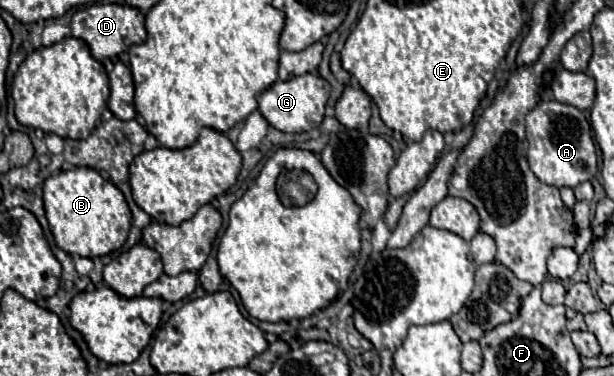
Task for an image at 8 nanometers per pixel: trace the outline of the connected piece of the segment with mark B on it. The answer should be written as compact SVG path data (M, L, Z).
M71 168L45 180L43 206L55 244L67 254L97 258L121 248L131 228L131 212L123 194L93 168Z

